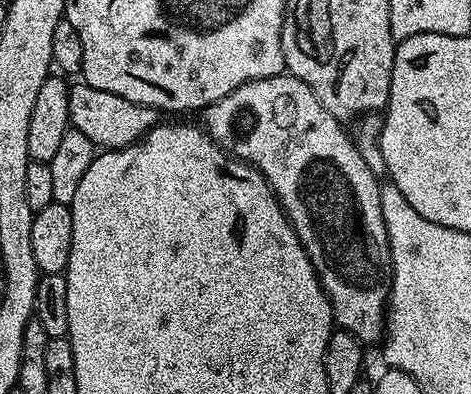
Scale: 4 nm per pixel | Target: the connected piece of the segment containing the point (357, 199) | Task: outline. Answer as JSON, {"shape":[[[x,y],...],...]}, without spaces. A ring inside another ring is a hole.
{"shape":[[[286,72],[241,84],[229,96],[206,107],[201,117],[207,133],[222,150],[254,166],[271,185],[331,302],[335,326],[347,330],[364,344],[378,343],[385,334],[387,300],[391,297],[391,253],[385,216],[381,216],[381,182],[375,179],[354,140],[343,131],[344,123],[317,100],[309,84]]]}

